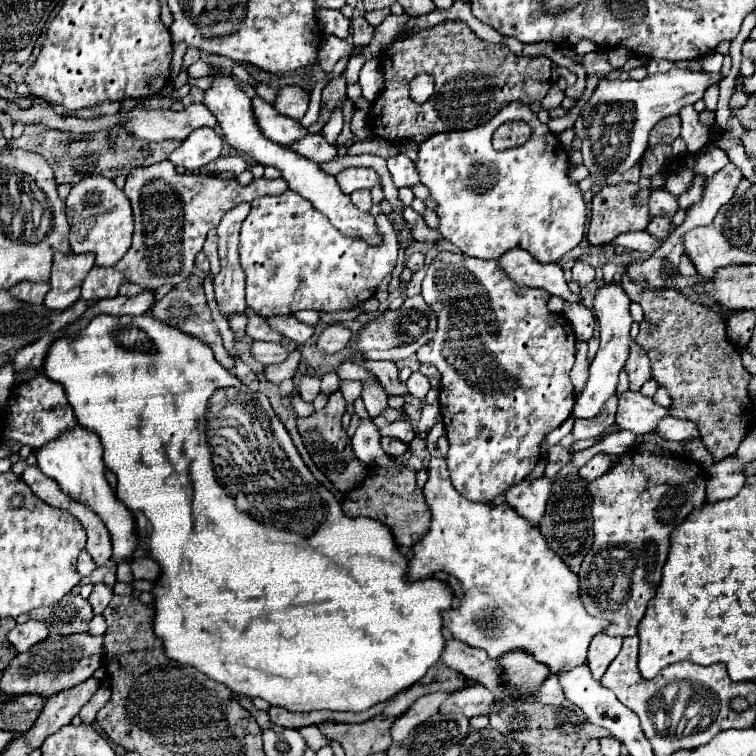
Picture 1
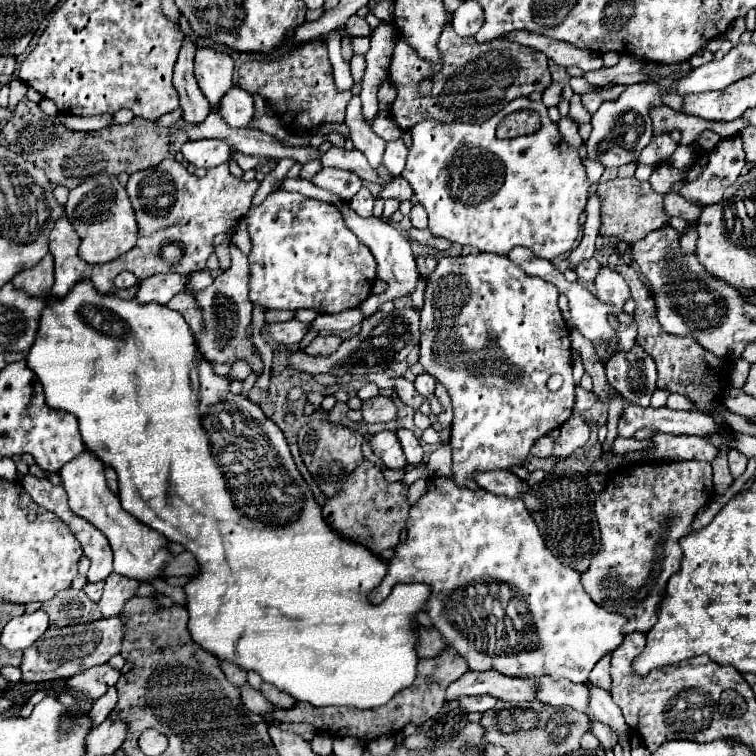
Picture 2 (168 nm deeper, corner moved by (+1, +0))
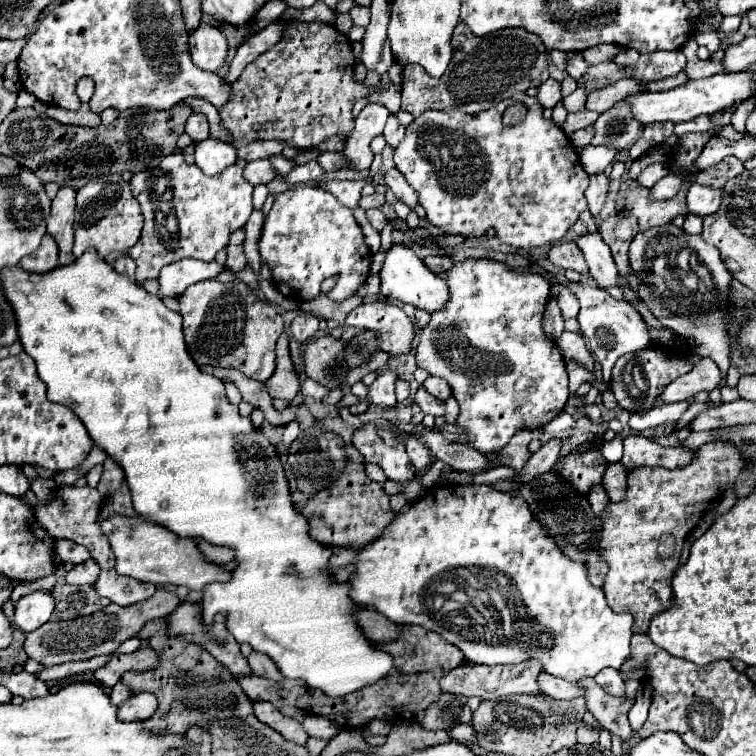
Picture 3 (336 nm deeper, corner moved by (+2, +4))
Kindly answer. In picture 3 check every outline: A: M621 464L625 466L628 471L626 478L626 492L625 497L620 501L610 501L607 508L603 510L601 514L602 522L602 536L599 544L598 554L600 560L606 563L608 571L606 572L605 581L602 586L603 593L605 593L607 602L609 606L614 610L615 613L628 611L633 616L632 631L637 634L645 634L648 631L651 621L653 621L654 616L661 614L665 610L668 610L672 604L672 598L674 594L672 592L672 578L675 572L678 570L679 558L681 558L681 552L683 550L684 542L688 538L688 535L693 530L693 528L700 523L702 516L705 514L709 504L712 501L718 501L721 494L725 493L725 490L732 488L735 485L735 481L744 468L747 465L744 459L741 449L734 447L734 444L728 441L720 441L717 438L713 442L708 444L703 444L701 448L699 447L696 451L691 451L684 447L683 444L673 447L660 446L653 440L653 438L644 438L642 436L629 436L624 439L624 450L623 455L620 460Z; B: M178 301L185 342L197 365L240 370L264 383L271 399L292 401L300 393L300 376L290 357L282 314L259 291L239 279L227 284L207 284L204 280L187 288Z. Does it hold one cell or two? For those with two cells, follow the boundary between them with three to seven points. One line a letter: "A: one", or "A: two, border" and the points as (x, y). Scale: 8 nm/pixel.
A: two, border (694, 451), (689, 462), (678, 467), (668, 468), (642, 465), (635, 466), (628, 471)
B: two, border (284, 332), (275, 343), (275, 365), (273, 372), (263, 382)

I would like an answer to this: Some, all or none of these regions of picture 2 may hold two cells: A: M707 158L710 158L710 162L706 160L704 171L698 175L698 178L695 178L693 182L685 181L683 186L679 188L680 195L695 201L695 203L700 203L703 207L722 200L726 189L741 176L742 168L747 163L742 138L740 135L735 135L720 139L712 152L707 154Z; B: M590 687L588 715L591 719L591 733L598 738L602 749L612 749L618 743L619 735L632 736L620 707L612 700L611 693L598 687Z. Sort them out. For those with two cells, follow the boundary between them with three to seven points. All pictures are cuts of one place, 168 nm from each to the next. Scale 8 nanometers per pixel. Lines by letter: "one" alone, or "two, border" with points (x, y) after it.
A: one
B: two, border (591, 721), (598, 719), (606, 723), (618, 735)

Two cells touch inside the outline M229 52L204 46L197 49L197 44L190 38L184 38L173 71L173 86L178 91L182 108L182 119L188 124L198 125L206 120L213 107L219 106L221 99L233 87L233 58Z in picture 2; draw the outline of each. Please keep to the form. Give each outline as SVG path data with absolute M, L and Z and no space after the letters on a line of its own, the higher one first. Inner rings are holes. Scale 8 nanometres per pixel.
M185 37L173 71L173 86L178 91L178 103L183 112L181 118L192 125L202 124L213 111L194 75L196 50L196 42Z
M204 46L195 52L194 75L200 90L211 107L219 106L221 99L233 87L233 58L229 52Z

